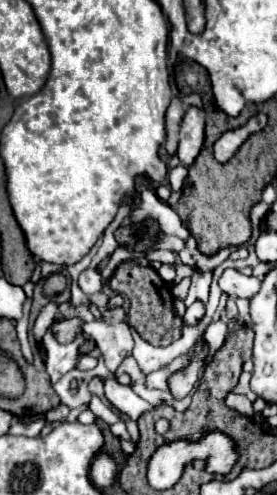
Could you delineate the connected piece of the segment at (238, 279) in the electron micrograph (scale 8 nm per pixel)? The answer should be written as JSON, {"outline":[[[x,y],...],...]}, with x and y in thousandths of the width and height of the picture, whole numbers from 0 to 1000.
{"outline":[[[809,543],[794,564],[787,564],[787,576],[816,596],[852,596],[852,600],[903,604],[910,596],[931,592],[939,564],[917,560],[917,556],[881,556],[852,543]]]}

